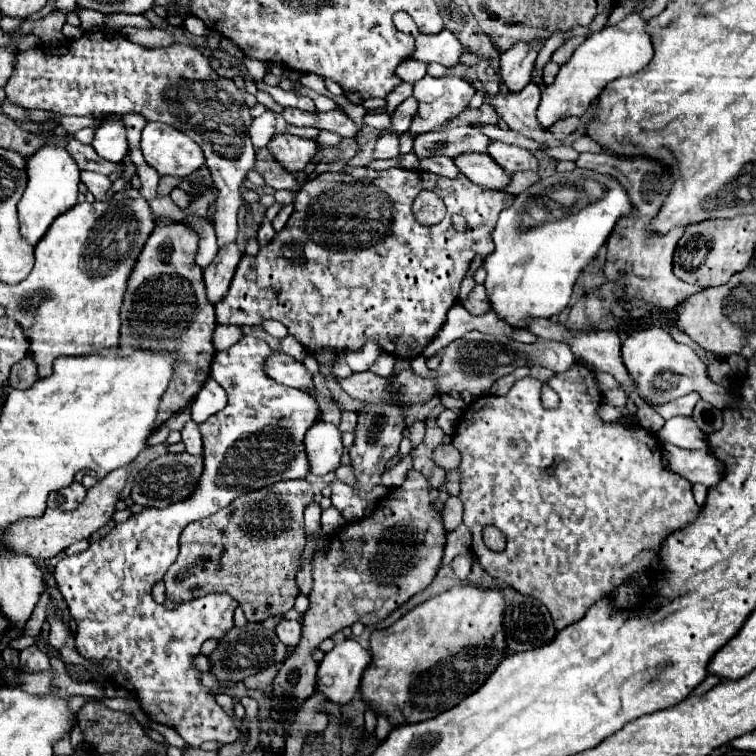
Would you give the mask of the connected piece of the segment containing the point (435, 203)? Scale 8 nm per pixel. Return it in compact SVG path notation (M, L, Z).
M419 193L413 203L413 215L423 225L435 225L445 217L445 203L435 193Z

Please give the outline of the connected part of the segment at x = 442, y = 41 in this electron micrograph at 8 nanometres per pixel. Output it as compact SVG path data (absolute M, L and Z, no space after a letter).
M447 29L435 35L419 35L413 51L415 61L441 63L445 67L453 67L455 63L459 63L461 55L465 55L465 47Z

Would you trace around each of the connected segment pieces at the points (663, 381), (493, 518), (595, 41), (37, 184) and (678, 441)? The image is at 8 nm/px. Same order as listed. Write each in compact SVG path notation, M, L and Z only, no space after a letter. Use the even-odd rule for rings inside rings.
M649 327L645 331L637 331L623 341L621 357L627 367L631 381L637 385L639 395L651 405L663 405L683 397L691 391L697 391L703 401L713 405L715 409L729 409L735 405L729 389L721 389L707 377L707 367L699 359L699 355L687 345L675 343L669 333L661 327Z
M575 363L571 369L567 369L565 373L555 373L547 385L559 395L561 403L555 409L545 409L541 403L541 389L543 383L533 379L533 377L523 377L517 379L513 383L513 387L509 389L507 395L501 397L479 397L475 399L467 411L461 415L457 431L453 435L453 447L461 453L461 465L459 465L459 475L461 475L461 493L459 499L463 501L463 523L469 527L471 535L473 535L473 543L471 549L475 553L475 557L479 559L479 565L493 577L499 579L503 583L507 583L509 587L513 587L515 591L521 591L525 595L537 597L551 613L553 625L557 631L565 629L567 625L579 621L587 609L591 605L595 605L601 597L615 597L617 607L625 609L625 607L633 607L633 603L641 601L645 595L645 587L651 581L651 573L653 567L657 567L657 551L661 541L673 533L675 529L681 529L683 525L691 523L697 515L699 515L699 507L693 499L691 493L691 483L685 481L683 477L677 477L675 473L669 473L663 465L661 465L661 443L655 439L653 433L641 429L641 427L623 427L619 423L605 423L597 417L597 407L599 407L599 389L597 389L597 381L591 369L587 369L581 363ZM553 467L553 475L547 475L545 469ZM485 525L495 525L497 529L501 529L507 535L507 547L501 553L491 551L485 543L483 543L483 527Z
M629 13L623 21L613 27L603 27L591 33L571 55L571 59L561 65L555 81L547 85L541 93L541 103L537 109L537 121L549 129L555 121L565 117L581 117L589 103L603 91L607 83L621 75L633 75L641 71L653 57L651 37L645 33L645 21L637 13Z
M39 131L39 135L45 139L45 143L37 153L27 157L27 187L17 205L21 233L31 245L37 245L53 219L69 211L79 197L79 167L65 149L67 137L57 135L55 131Z
M673 417L657 433L665 443L683 447L683 449L703 449L707 447L705 433L697 427L693 417Z

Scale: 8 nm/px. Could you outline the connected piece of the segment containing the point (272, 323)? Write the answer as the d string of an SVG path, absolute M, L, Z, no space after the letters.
M265 320L262 323L263 329L268 332L270 335L282 339L287 336L287 328L279 321L275 320Z

